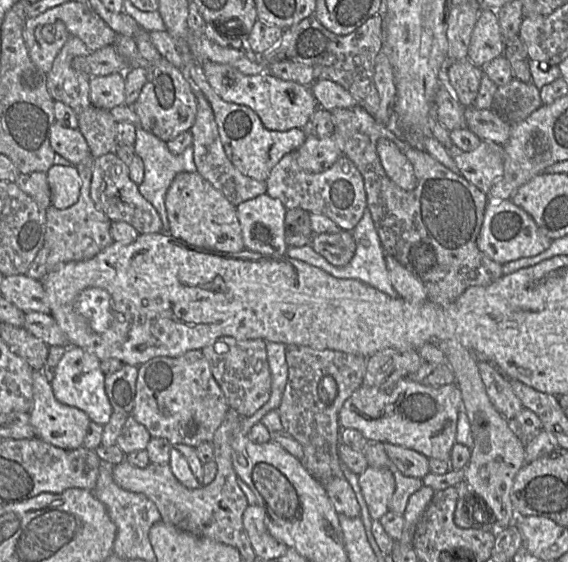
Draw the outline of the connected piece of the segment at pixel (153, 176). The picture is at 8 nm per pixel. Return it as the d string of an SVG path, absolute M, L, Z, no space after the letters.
M141 127L136 129L134 144L136 154L142 159L145 167L143 182L139 185L140 194L157 210L163 223L163 233L169 233L169 221L166 210L166 195L175 177L182 172L193 173L197 171L194 163L194 150L190 146L180 155L172 154L167 142L145 131Z

